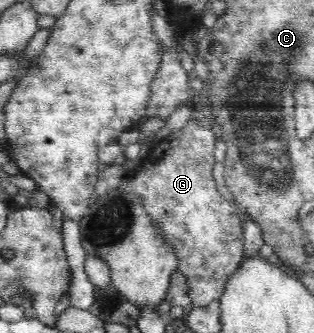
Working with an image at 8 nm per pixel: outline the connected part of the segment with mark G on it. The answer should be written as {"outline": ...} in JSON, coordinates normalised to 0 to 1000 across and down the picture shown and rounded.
{"outline":[[[611,348],[580,387],[557,390],[554,396],[541,396],[535,405],[513,411],[500,423],[500,432],[478,444],[478,456],[468,462],[465,474],[443,483],[433,514],[417,520],[420,529],[404,541],[395,541],[376,562],[379,574],[424,580],[427,586],[449,592],[459,634],[481,652],[484,667],[516,691],[513,706],[519,706],[519,718],[548,739],[554,766],[567,775],[564,814],[592,832],[602,886],[611,892],[605,925],[650,922],[650,916],[662,916],[666,910],[675,910],[675,904],[697,898],[704,880],[717,871],[720,847],[726,847],[729,832],[748,820],[777,769],[780,718],[774,715],[771,670],[764,670],[758,652],[742,643],[745,625],[707,595],[685,565],[682,535],[675,532],[685,489],[678,468],[682,450],[685,402],[675,396],[672,381],[653,384],[643,372],[631,372],[627,354]]]}

